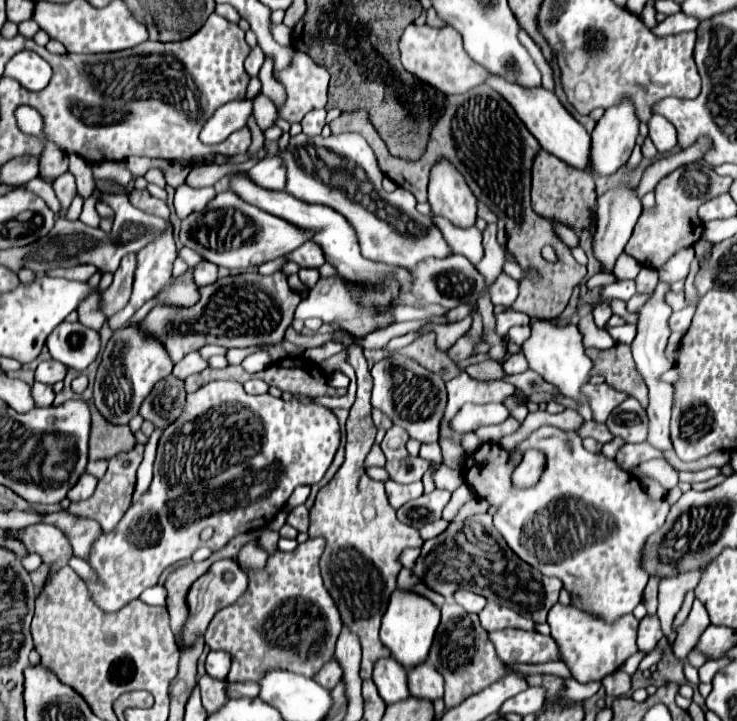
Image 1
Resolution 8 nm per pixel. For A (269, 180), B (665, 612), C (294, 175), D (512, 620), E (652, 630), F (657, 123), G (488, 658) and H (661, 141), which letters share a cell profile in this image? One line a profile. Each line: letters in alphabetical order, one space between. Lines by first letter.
A
B
C
D
E
F H
G

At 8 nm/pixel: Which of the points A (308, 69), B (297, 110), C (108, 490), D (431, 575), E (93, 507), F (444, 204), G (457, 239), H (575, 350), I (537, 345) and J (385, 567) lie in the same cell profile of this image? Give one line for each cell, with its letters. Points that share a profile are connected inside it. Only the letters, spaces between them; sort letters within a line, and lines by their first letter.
A B
C E
D
F
G
H I
J

